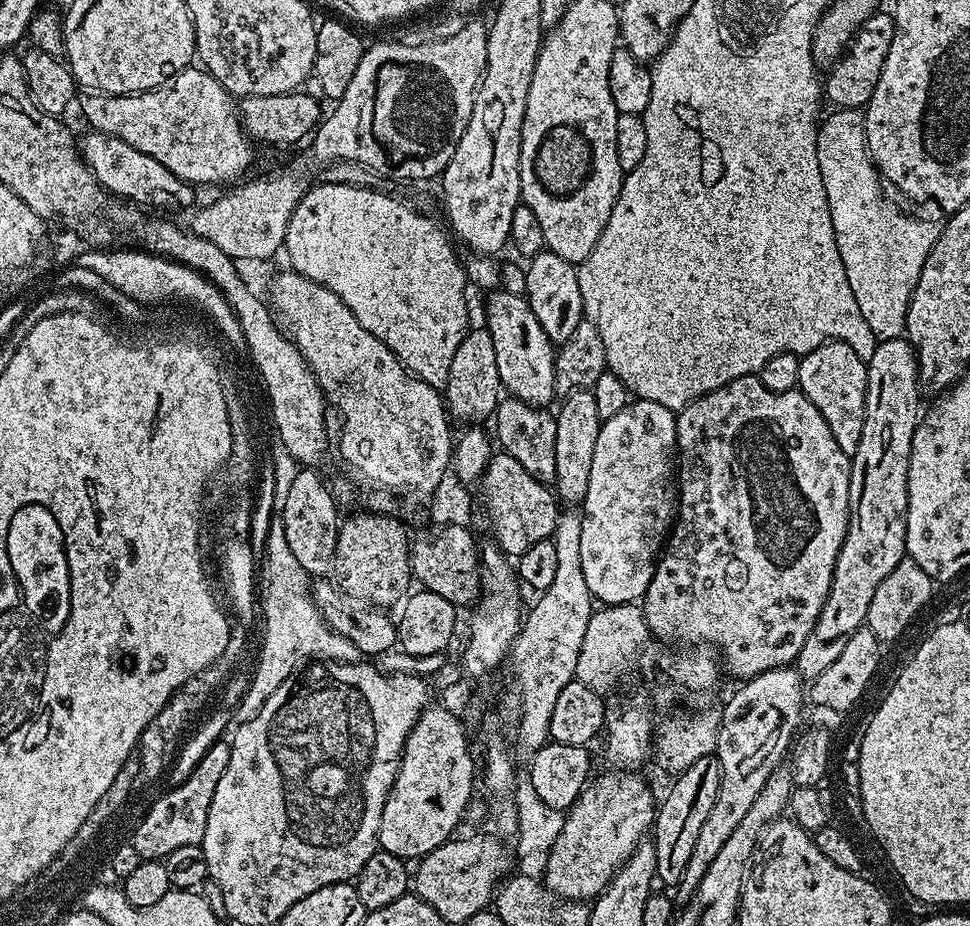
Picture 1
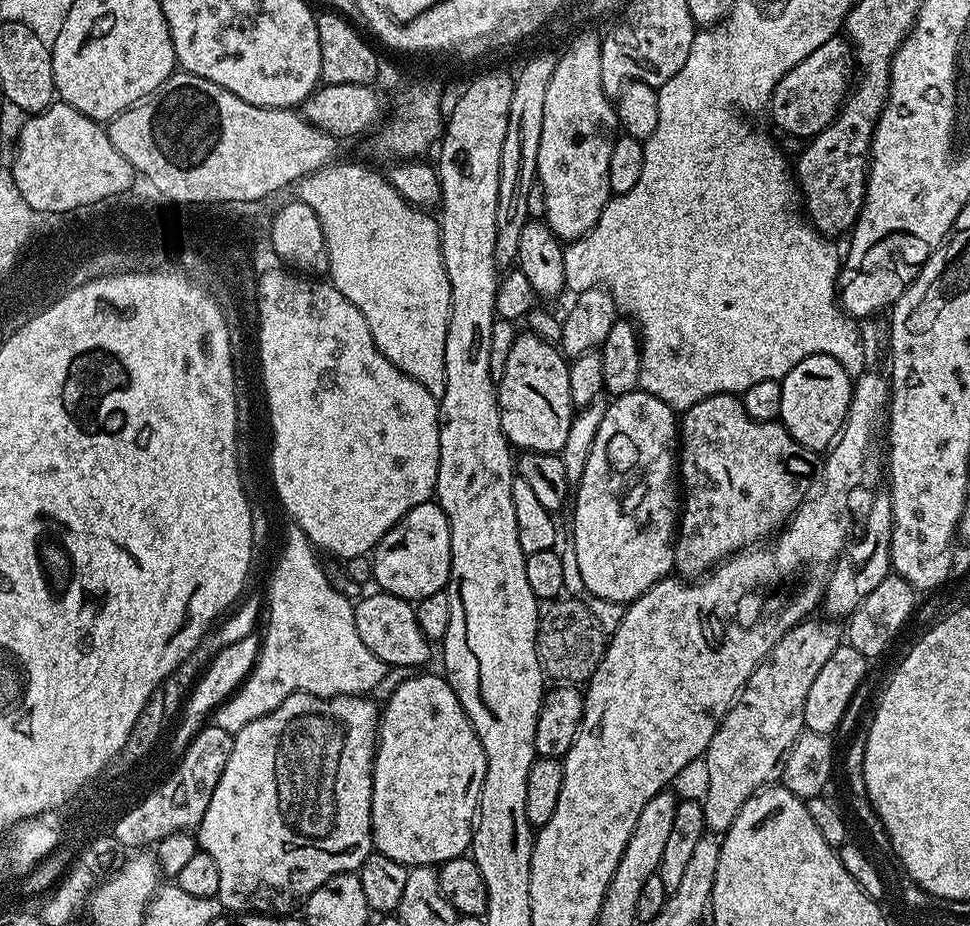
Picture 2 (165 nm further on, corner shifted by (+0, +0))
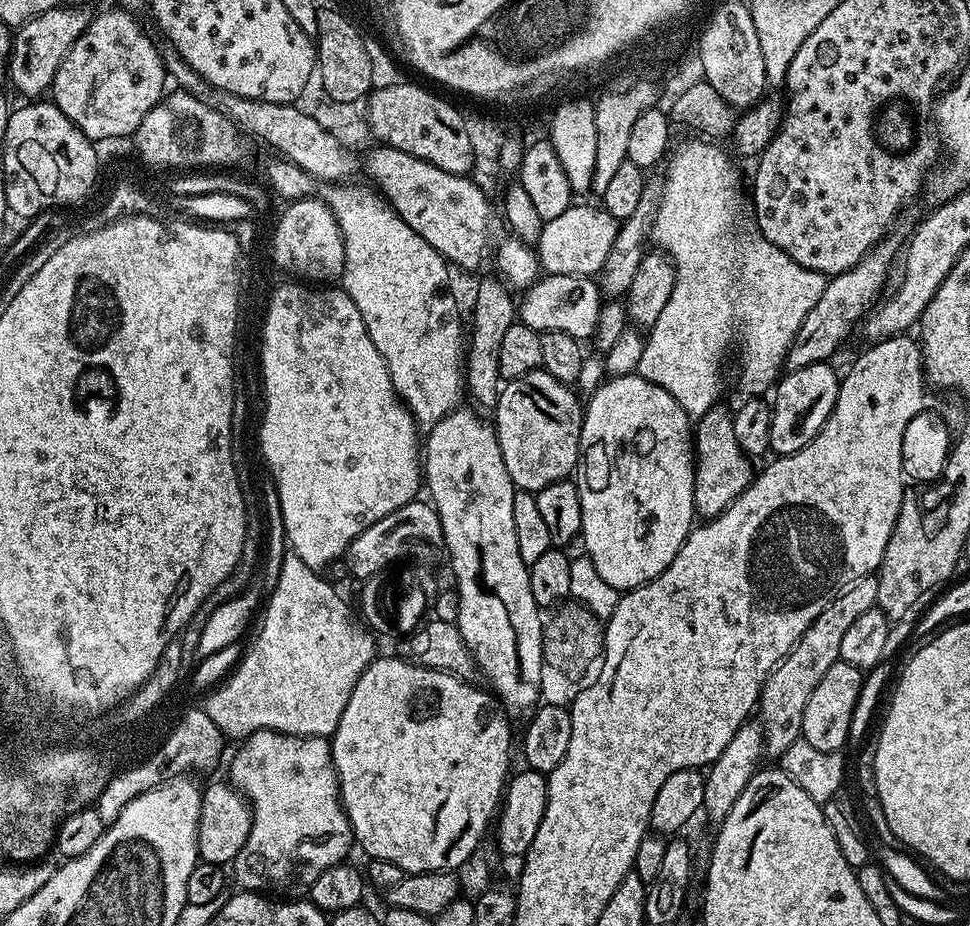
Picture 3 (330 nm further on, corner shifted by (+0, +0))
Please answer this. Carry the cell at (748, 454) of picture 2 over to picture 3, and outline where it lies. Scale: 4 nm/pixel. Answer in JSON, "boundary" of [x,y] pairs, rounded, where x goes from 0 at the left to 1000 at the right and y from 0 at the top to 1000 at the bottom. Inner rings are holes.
{"boundary":[[[735,438],[716,455],[715,500],[715,546],[718,557],[722,559],[733,559],[746,552],[770,529],[777,517],[776,498],[761,482],[761,475],[757,473],[755,450],[749,444],[746,446],[742,438]]]}

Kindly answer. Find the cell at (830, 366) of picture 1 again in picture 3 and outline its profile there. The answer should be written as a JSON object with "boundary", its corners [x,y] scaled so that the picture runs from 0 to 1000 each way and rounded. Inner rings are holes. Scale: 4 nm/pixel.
{"boundary":[[[851,391],[819,397],[811,403],[812,407],[809,405],[799,416],[800,432],[795,433],[794,485],[800,492],[813,492],[827,486],[827,482],[836,477],[856,451],[867,413],[867,407],[864,402],[862,406],[858,395]]]}

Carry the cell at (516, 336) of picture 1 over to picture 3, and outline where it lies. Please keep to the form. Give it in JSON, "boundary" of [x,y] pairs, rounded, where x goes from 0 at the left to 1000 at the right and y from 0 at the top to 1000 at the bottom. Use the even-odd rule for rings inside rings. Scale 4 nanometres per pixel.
{"boundary":[[[559,396],[552,397],[538,408],[523,411],[514,420],[509,442],[509,461],[518,486],[518,499],[522,499],[522,512],[526,512],[528,523],[538,531],[555,532],[563,525],[576,518],[585,518],[594,509],[598,499],[598,465],[602,459],[600,432],[590,424],[587,416],[569,407]]]}

